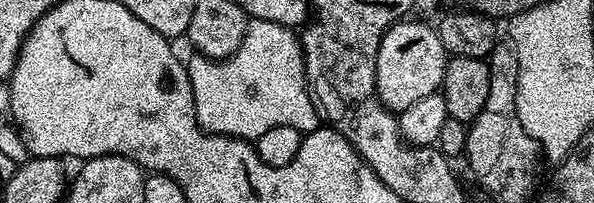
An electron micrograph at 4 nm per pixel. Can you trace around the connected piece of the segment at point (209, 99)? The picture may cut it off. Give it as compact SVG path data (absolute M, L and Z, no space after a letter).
M253 18L249 21L246 32L242 36L242 44L238 44L238 48L231 56L219 60L203 56L192 56L192 59L187 59L186 65L188 67L188 79L194 92L194 112L196 113L196 119L202 129L208 131L209 134L221 134L227 138L255 140L258 136L262 136L262 132L267 132L267 130L275 126L298 126L301 131L311 132L321 125L322 119L316 112L316 105L312 102L312 95L308 88L308 77L304 74L304 53L300 47L299 37L287 26L279 26L270 20Z

